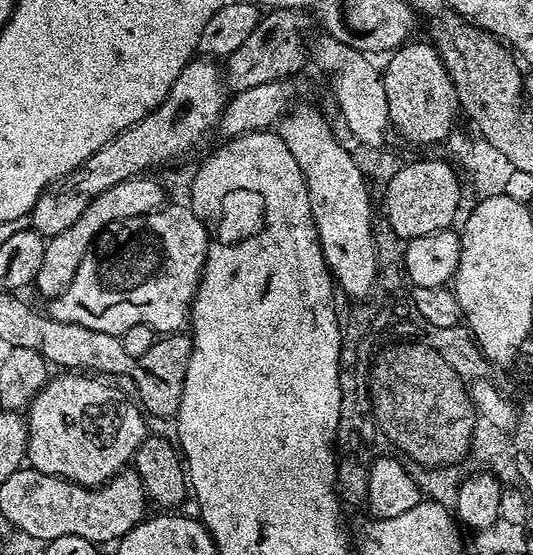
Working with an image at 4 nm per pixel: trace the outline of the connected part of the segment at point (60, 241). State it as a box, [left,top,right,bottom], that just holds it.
[35,176,166,300]

